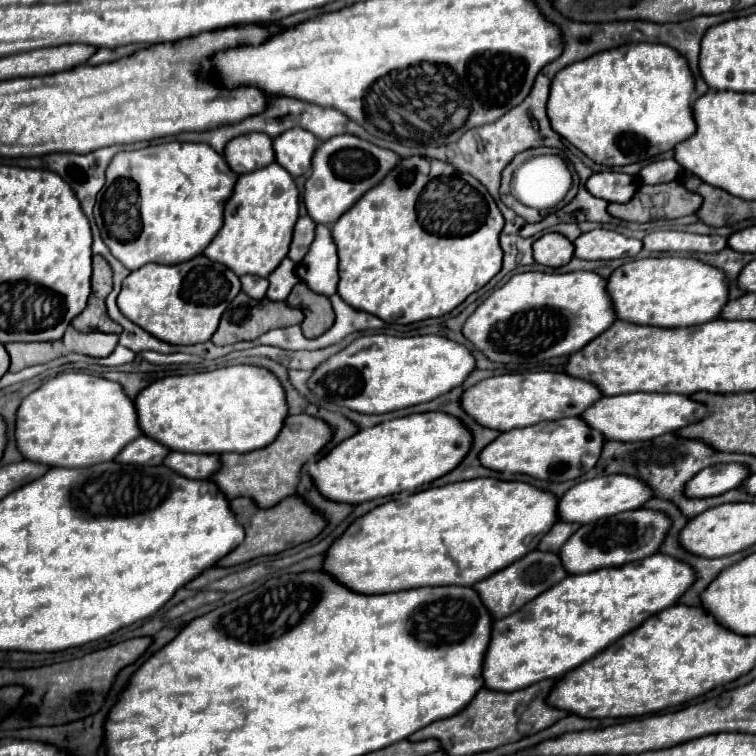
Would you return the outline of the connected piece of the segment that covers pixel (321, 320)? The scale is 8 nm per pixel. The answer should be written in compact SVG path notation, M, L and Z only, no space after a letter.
M298 282L286 302L292 308L300 308L304 312L304 322L302 322L302 332L306 338L316 338L324 334L332 322L334 322L334 312L330 306L330 300L322 294L314 294L304 282Z

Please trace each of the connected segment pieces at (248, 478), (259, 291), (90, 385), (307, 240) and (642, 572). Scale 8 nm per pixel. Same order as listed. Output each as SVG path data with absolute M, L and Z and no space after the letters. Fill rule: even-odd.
M310 414L288 416L284 428L270 446L246 454L222 454L222 468L212 476L212 480L228 500L236 496L250 496L260 508L270 508L296 492L302 466L332 440L332 434L334 428L322 418L314 418Z
M246 274L240 278L242 282L242 290L256 298L256 300L262 300L266 296L266 290L268 290L268 280L266 278L260 278L260 276L252 276L252 274Z
M70 372L28 394L16 412L16 444L26 460L48 466L86 468L110 462L126 444L142 436L134 400L118 382Z
M310 216L298 218L298 222L294 226L294 238L290 244L290 252L288 252L288 258L292 262L300 262L306 256L312 240L314 240L314 228L316 228L316 224Z
M654 554L618 568L570 574L520 612L496 620L484 658L484 686L514 692L546 678L562 678L636 630L648 616L676 606L694 582L696 570L668 554Z

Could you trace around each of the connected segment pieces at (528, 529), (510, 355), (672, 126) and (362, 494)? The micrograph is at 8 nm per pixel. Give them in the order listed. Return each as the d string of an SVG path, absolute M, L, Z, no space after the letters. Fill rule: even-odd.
M474 478L466 482L428 488L408 498L390 500L364 514L348 526L348 530L330 546L324 570L350 590L362 594L386 594L394 590L410 590L420 586L472 586L492 572L500 572L508 564L520 560L538 548L538 542L558 522L558 498L542 488L526 482L506 482L498 478Z
M524 272L514 274L502 288L494 290L476 312L464 324L464 336L482 350L494 362L516 362L516 364L534 364L554 356L574 354L582 350L592 338L600 336L608 326L616 322L616 310L608 296L606 278L596 272L566 272L566 274L548 274L548 272Z
M628 44L622 48L598 52L588 60L580 60L560 70L552 80L548 118L552 130L584 152L590 160L604 166L626 166L668 152L678 142L694 134L696 124L690 106L692 94L694 78L686 60L682 60L676 50L664 44Z
M424 412L382 422L356 432L332 448L312 470L318 490L336 502L362 504L404 490L414 490L452 472L472 448L468 428L452 414Z

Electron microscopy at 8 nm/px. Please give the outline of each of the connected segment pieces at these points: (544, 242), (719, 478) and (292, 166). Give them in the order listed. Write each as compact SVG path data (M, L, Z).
M544 234L534 242L534 260L542 266L560 268L570 262L572 254L574 246L562 234Z
M716 464L704 468L686 484L686 494L694 498L720 496L732 488L744 484L750 476L750 468L746 464Z
M292 128L274 138L276 162L290 172L292 178L310 170L310 160L316 148L316 136L304 128Z

